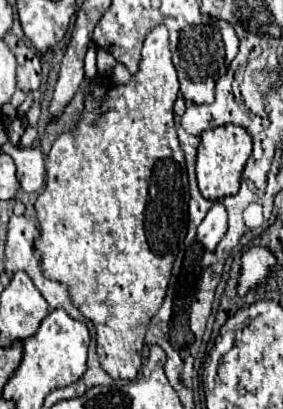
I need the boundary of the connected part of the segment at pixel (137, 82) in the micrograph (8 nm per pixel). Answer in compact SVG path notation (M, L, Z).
M157 26L147 34L147 38L143 42L143 50L141 50L139 70L131 76L129 84L123 84L123 86L113 84L107 78L103 78L103 82L107 86L107 114L103 114L103 118L95 118L95 102L91 102L91 94L87 92L83 112L81 112L77 124L71 130L65 130L55 140L51 152L47 154L45 166L47 166L49 182L47 182L43 194L39 194L39 198L35 202L39 228L41 228L41 222L43 222L43 236L39 236L35 240L35 250L41 254L43 276L49 278L49 280L65 284L69 294L71 294L71 302L75 302L79 312L93 322L93 326L97 330L97 354L99 354L99 362L101 362L103 370L113 380L133 380L137 376L139 368L141 368L141 346L143 346L143 338L145 338L145 326L149 324L149 320L159 310L159 306L161 306L161 302L165 298L171 268L173 268L173 262L175 262L175 238L177 238L177 246L179 246L185 240L185 234L187 234L187 204L189 204L187 168L185 168L185 156L183 156L183 150L179 146L177 132L175 132L175 122L173 122L173 102L179 96L179 80L177 80L177 72L175 72L175 68L171 64L167 28Z

